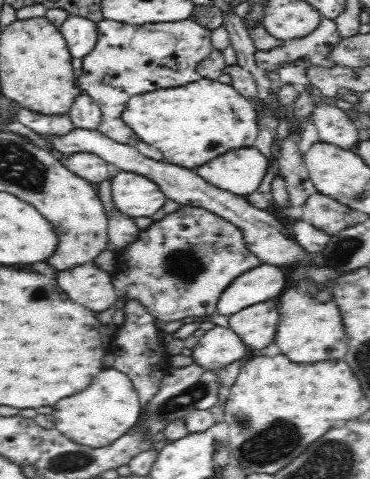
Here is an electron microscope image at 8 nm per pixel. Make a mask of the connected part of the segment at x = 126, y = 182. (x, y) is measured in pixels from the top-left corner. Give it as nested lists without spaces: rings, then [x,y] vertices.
[[[119,170],[110,181],[115,209],[128,217],[152,217],[167,197],[156,183],[143,175]]]

